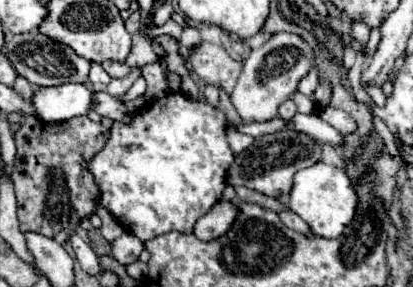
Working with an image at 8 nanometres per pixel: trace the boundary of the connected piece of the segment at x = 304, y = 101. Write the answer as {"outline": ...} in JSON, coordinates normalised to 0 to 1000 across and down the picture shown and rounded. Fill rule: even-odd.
{"outline":[[[724,317],[709,324],[709,352],[714,352],[724,394],[753,394],[753,380],[758,380],[758,366],[763,366],[743,331],[729,331]]]}

